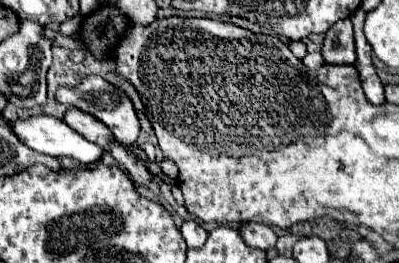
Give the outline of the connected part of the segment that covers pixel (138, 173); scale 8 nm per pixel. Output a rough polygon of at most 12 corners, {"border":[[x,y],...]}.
{"border":[[121,145],[111,153],[129,171],[135,185],[151,185],[153,175]]}

